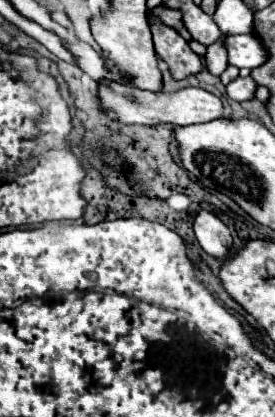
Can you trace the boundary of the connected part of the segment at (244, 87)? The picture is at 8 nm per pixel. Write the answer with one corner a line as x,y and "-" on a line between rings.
237,76
237,78
227,86
227,96
229,96
229,98
235,98
237,102
245,102
245,100
253,100
255,90
257,90
257,82
255,82
251,76
247,76
247,78

